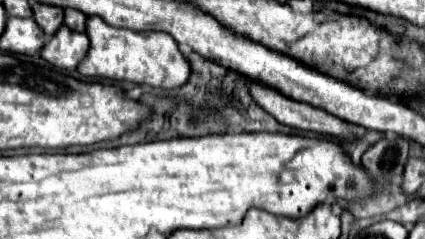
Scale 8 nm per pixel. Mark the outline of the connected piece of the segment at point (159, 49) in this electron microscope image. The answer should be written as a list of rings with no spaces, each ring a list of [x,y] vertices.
[[[90,16],[86,22],[86,34],[90,38],[90,50],[78,68],[82,76],[148,84],[152,88],[164,90],[180,88],[190,78],[190,62],[182,56],[172,36],[164,32],[132,32],[126,28],[114,28],[106,24],[100,16]]]

